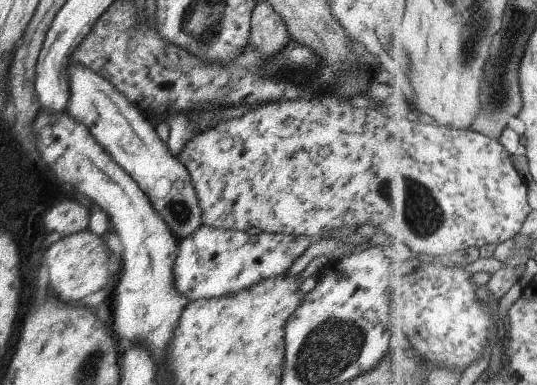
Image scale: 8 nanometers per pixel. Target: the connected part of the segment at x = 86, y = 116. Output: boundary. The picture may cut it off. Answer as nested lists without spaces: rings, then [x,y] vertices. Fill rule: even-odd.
[[[71,65],[67,73],[71,93],[67,113],[73,119],[81,121],[95,137],[95,141],[113,157],[113,161],[129,173],[129,177],[137,183],[153,209],[177,239],[194,234],[203,223],[200,220],[202,213],[188,171],[176,156],[169,153],[166,144],[159,140],[149,121],[143,123],[143,117],[137,113],[133,105],[129,105],[127,109],[125,97],[111,89],[111,83],[107,83],[93,71],[77,69],[77,65]]]

